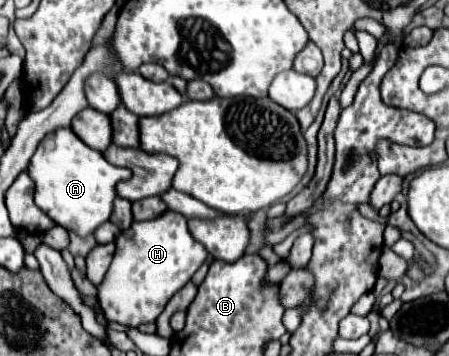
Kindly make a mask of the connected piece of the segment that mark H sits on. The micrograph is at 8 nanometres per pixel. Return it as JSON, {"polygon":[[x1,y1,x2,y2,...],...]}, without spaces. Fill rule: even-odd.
{"polygon":[[173,210,149,222,133,222,129,230,119,234,115,244,117,252,103,282,97,286,97,298,107,320,131,328,155,322,169,298,209,260,205,246,189,234,187,218]]}

